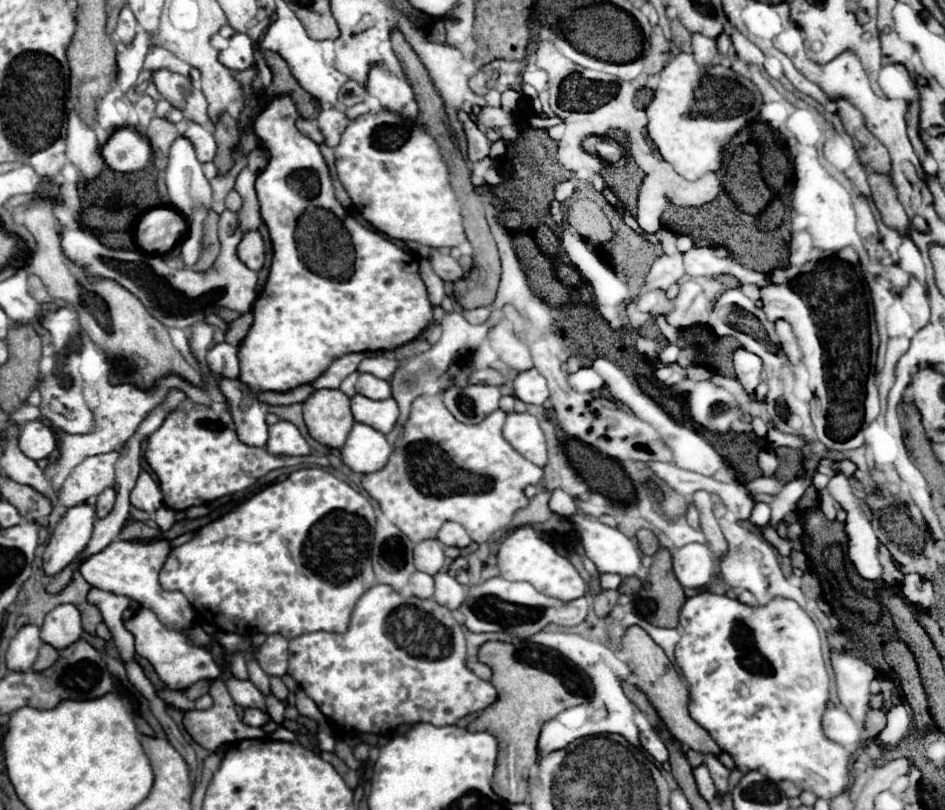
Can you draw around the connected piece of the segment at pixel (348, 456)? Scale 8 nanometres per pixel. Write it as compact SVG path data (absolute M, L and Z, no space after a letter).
M355 423L341 447L341 461L355 473L373 473L387 465L391 453L393 447L381 431L365 423Z

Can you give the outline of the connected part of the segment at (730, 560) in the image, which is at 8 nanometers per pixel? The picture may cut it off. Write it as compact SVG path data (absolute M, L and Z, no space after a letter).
M719 497L717 498L719 501L713 501L713 515L715 515L717 525L719 525L727 543L729 543L729 553L721 563L721 575L723 575L725 583L731 585L731 587L749 589L757 597L759 605L765 605L773 597L787 597L787 599L797 601L801 607L807 607L807 597L803 595L803 591L783 575L773 545L769 545L763 537L747 531L745 527L736 523L739 521L731 515L731 511L725 507L725 503Z

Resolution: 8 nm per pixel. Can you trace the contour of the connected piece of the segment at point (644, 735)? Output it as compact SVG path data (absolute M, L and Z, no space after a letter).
M655 729L641 731L641 737L639 739L641 739L643 749L647 749L659 763L665 763L669 759L669 751L667 751L665 743L659 739L659 735L657 735Z

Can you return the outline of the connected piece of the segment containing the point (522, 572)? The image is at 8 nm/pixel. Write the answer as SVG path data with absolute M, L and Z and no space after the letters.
M525 525L517 527L503 539L499 553L497 553L497 567L499 575L509 581L527 581L543 595L561 599L561 601L573 601L577 597L585 595L585 583L579 575L579 571L571 565L571 561L563 555L559 555L551 543L539 537L539 533Z

